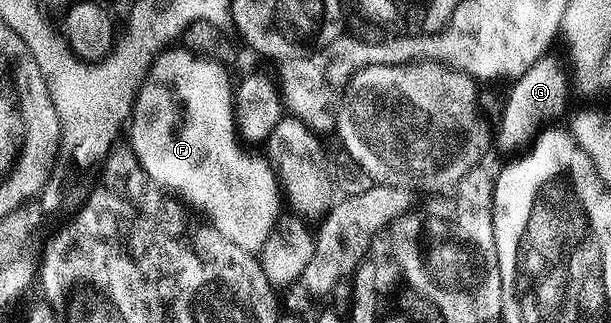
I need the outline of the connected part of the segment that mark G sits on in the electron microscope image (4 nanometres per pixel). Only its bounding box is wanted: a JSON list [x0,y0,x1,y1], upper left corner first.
[496,55,570,151]

